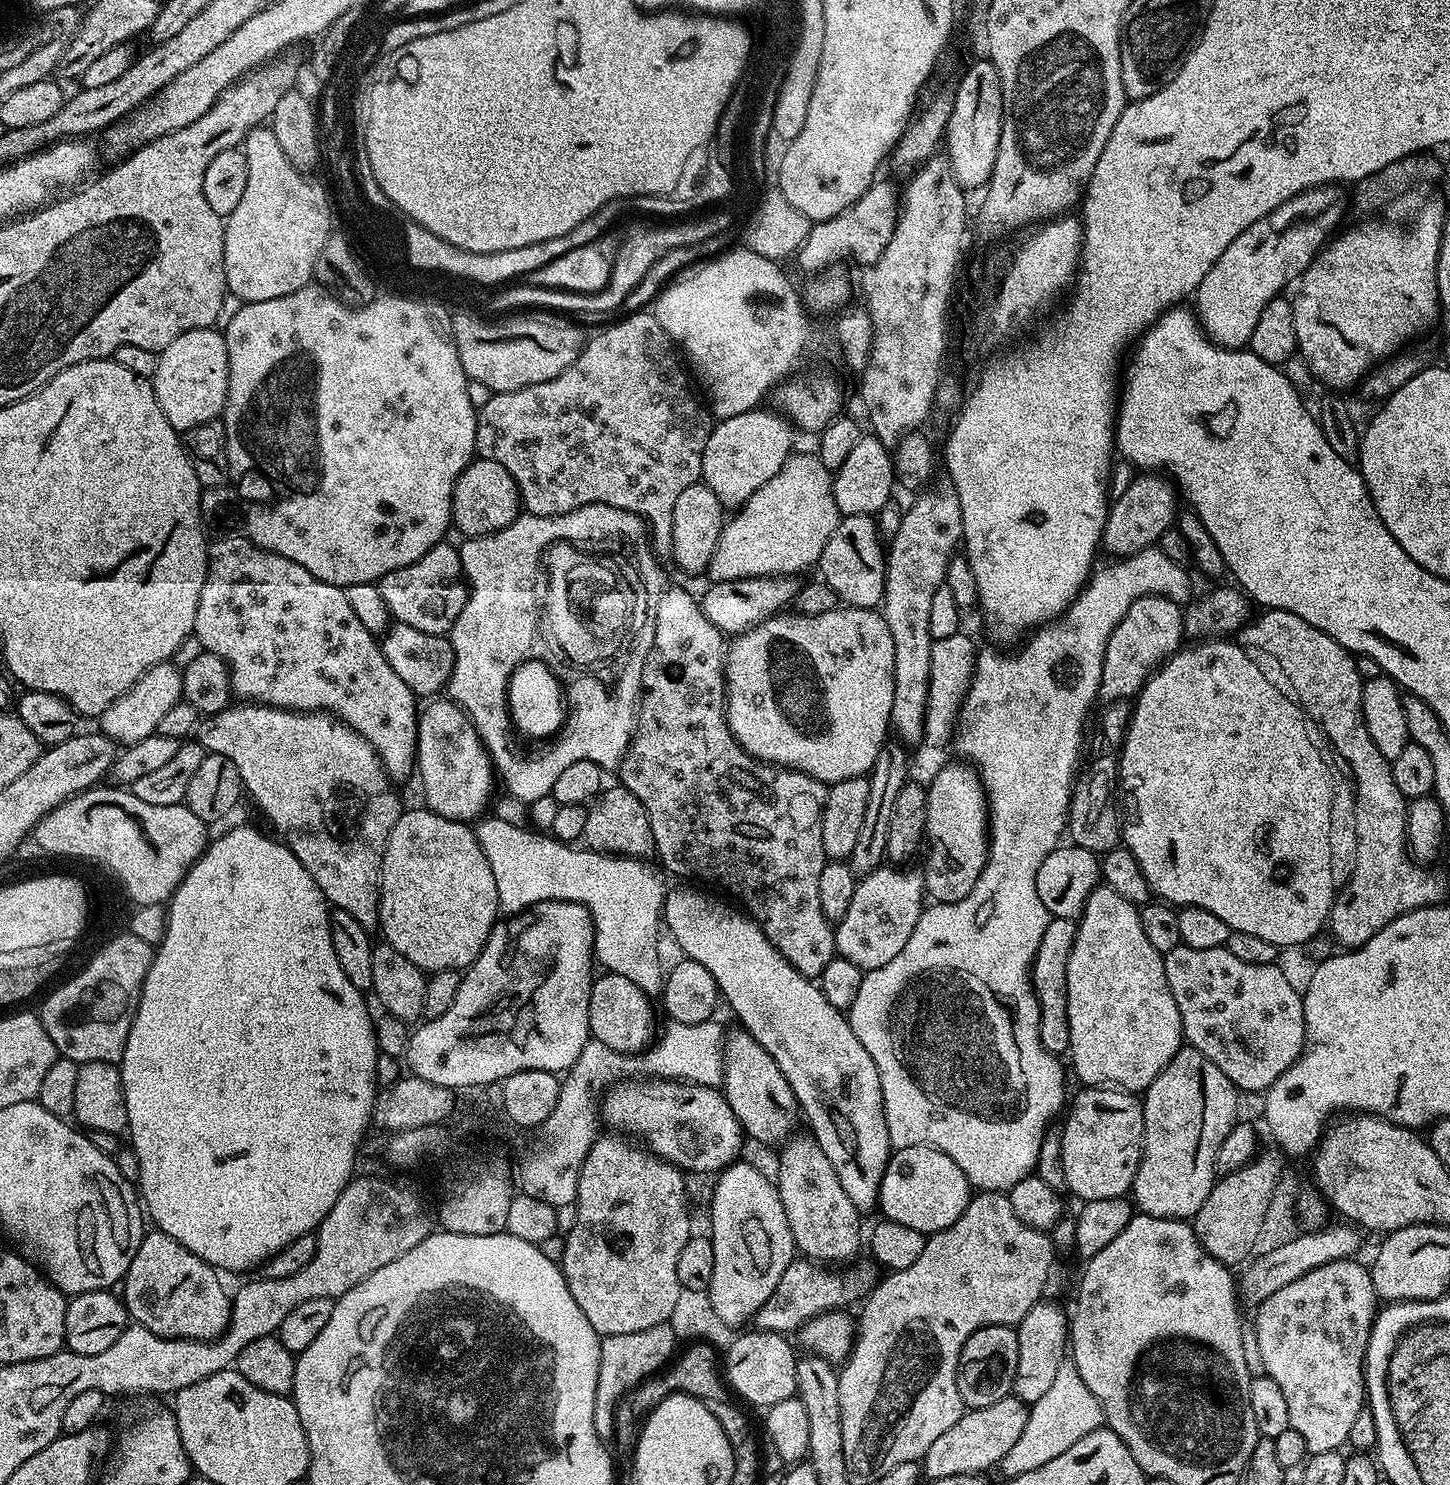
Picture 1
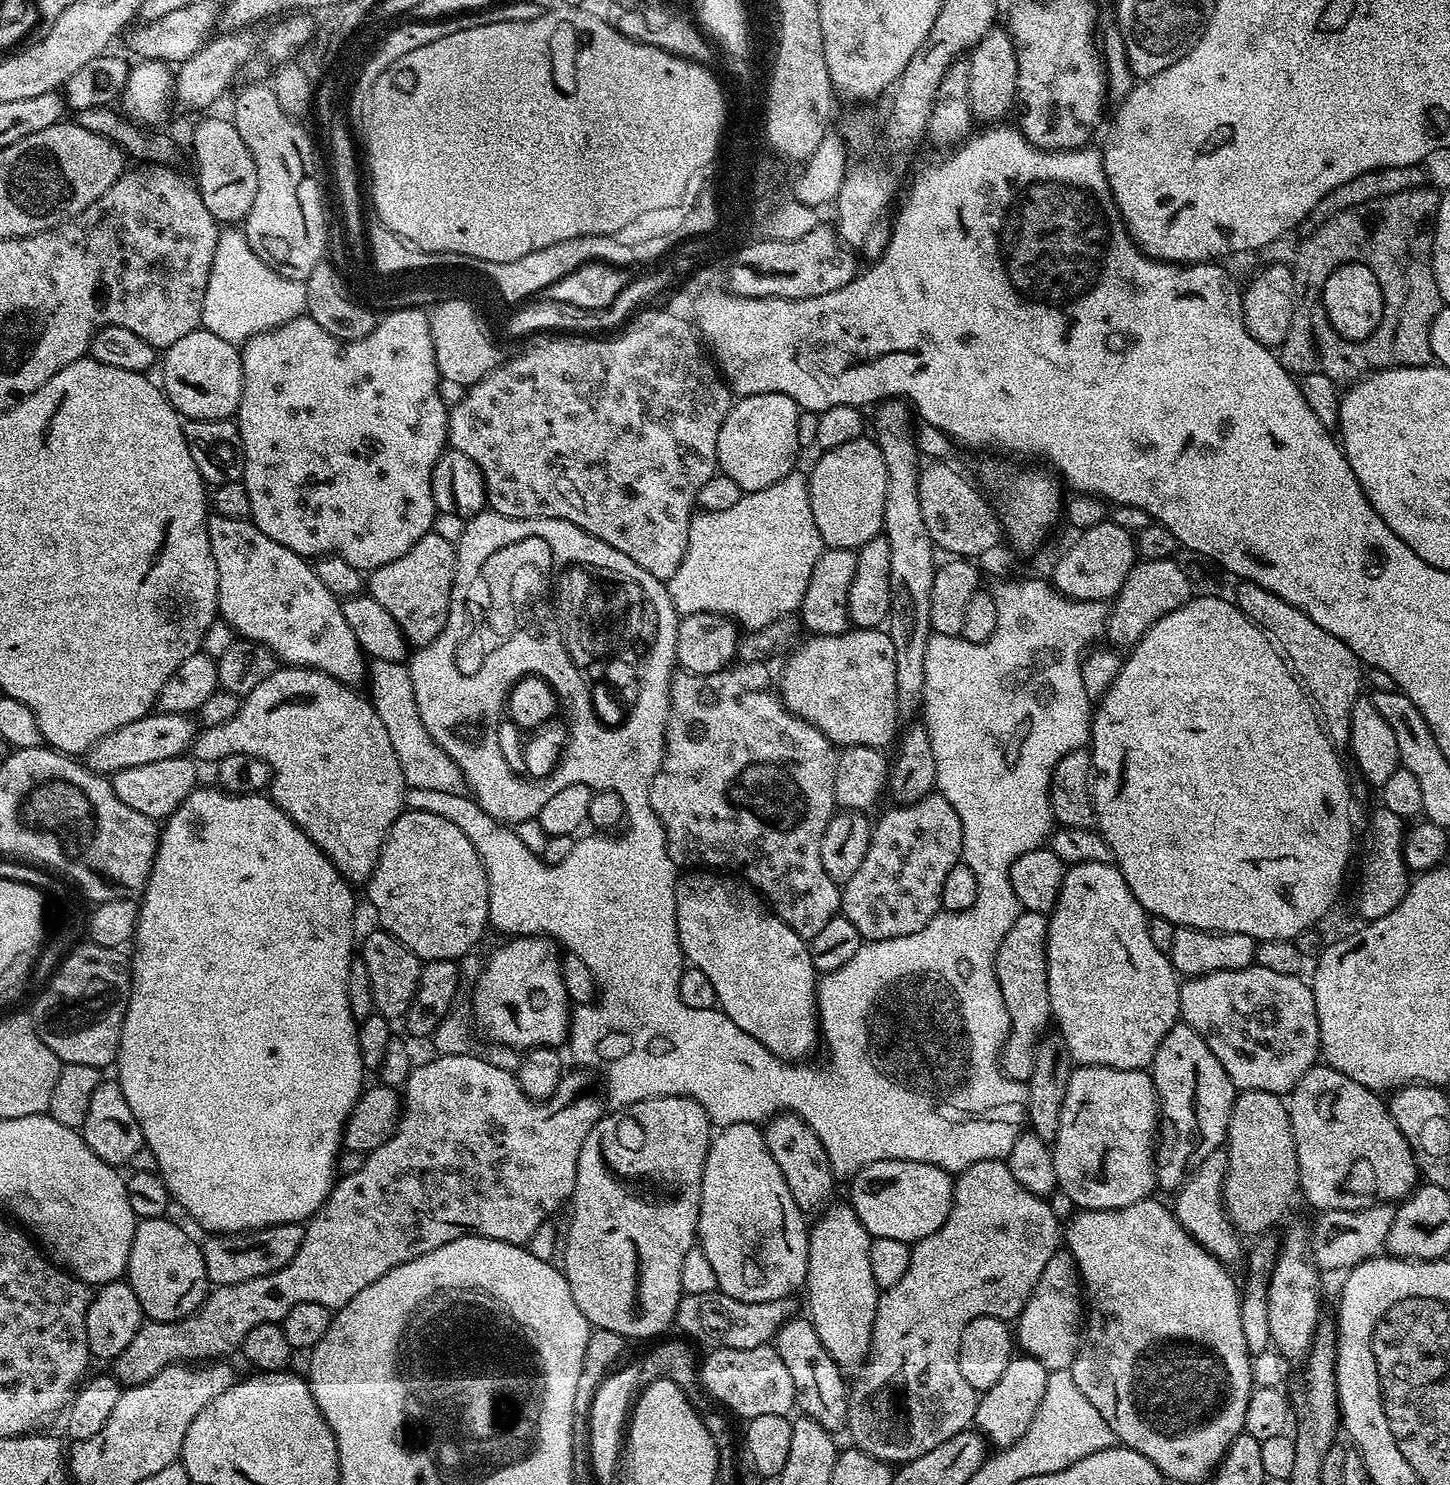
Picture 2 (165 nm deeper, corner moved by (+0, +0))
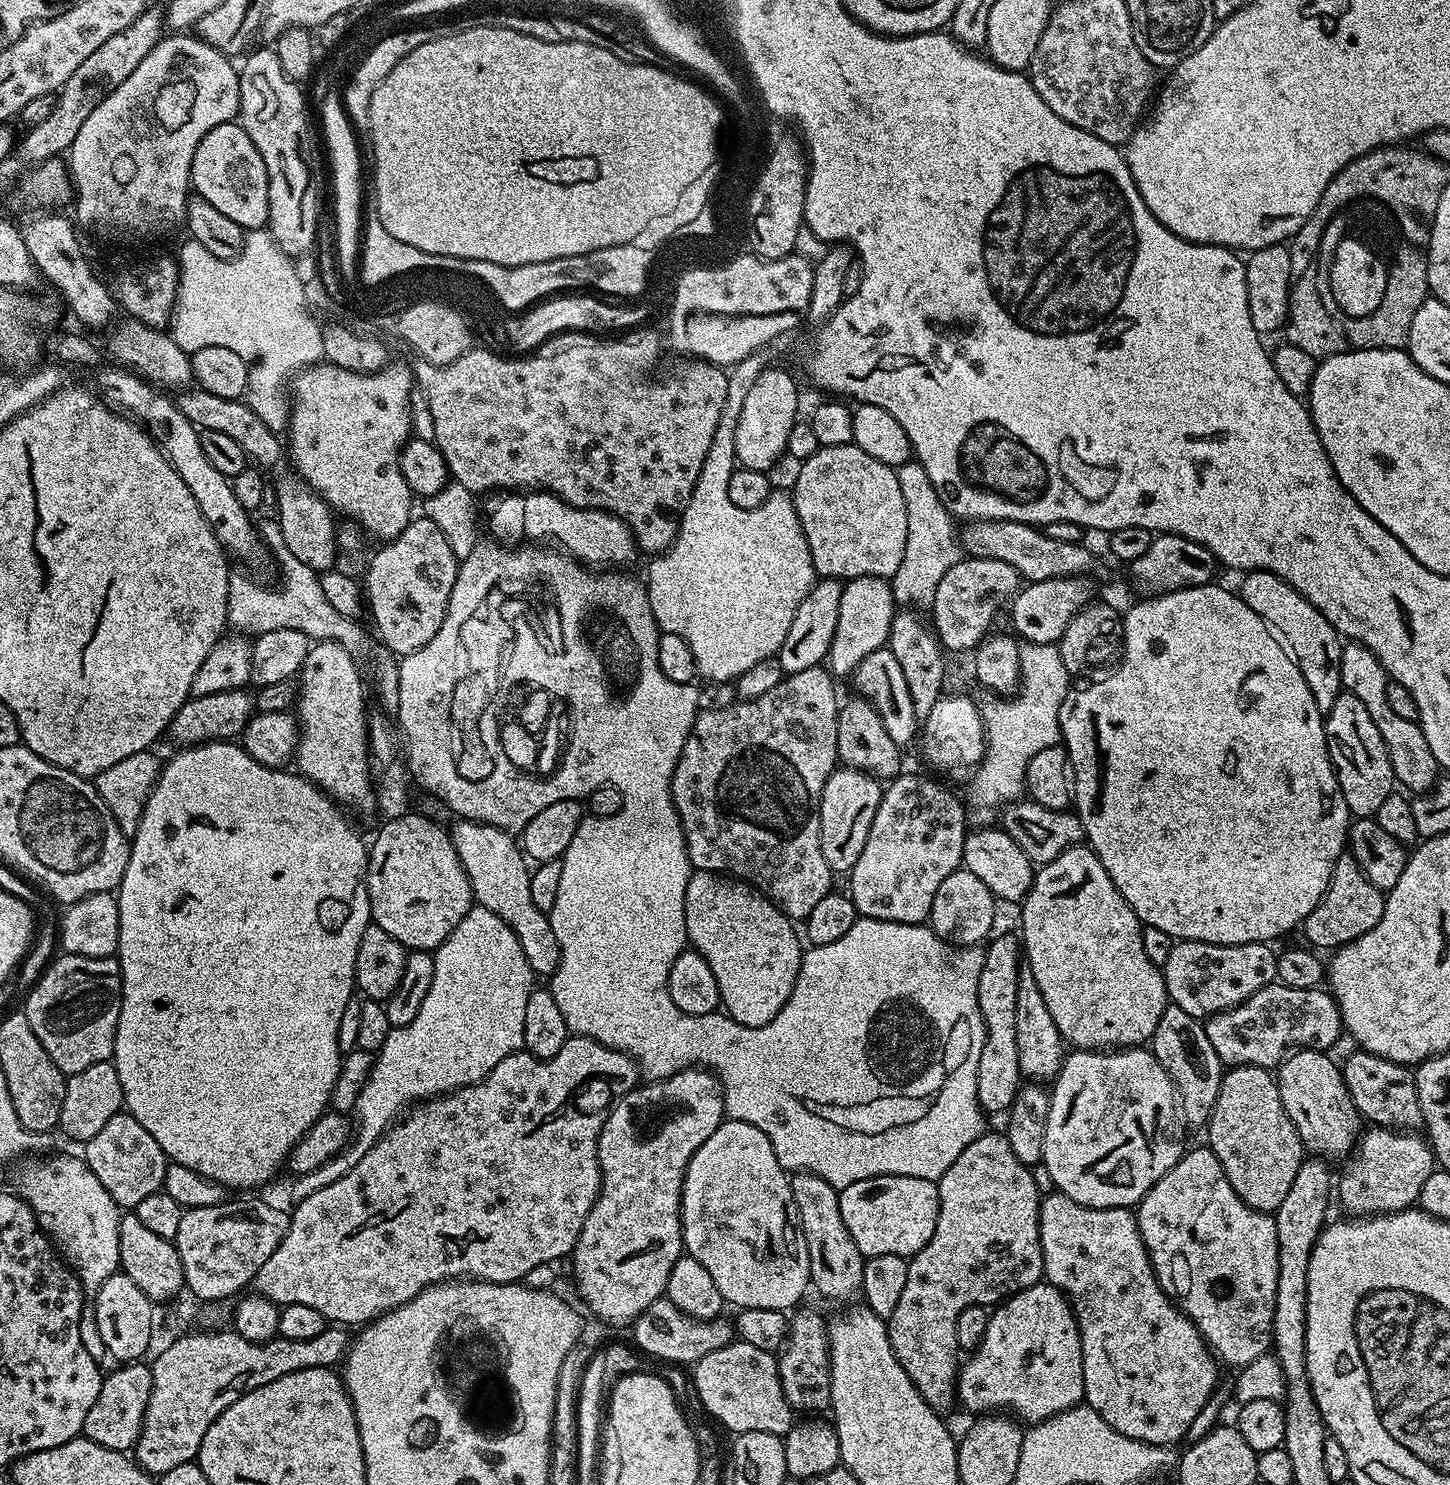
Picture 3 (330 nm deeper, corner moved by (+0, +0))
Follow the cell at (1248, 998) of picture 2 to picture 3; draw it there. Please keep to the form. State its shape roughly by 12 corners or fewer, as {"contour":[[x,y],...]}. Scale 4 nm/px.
{"contour":[[1279,982],[1203,1021],[1221,1065],[1342,1036],[1331,991]]}

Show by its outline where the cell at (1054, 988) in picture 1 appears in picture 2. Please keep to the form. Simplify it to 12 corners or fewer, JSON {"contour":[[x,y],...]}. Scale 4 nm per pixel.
{"contour":[[1021,911],[998,946],[1010,1014],[1000,1066],[1028,1081],[1050,1028],[1048,916]]}

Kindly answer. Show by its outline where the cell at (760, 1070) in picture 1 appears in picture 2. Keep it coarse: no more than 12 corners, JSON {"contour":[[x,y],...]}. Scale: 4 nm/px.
{"contour":[[801,1116],[763,1125],[766,1146],[801,1212],[833,1199],[832,1163]]}

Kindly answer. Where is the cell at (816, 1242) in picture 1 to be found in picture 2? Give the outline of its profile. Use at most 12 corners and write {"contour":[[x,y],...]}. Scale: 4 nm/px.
{"contour":[[851,1203],[808,1233],[808,1312],[841,1370],[872,1351],[873,1237]]}

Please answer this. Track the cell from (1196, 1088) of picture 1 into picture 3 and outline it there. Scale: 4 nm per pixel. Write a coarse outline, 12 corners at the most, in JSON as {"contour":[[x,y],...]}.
{"contour":[[1169,1003],[1150,1051],[1183,1119],[1207,1125],[1222,1065],[1203,1023]]}

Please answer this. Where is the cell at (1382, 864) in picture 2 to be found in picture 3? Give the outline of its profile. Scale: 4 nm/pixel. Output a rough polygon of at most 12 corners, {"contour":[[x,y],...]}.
{"contour":[[1350,854],[1304,919],[1316,950],[1378,926],[1385,893]]}

